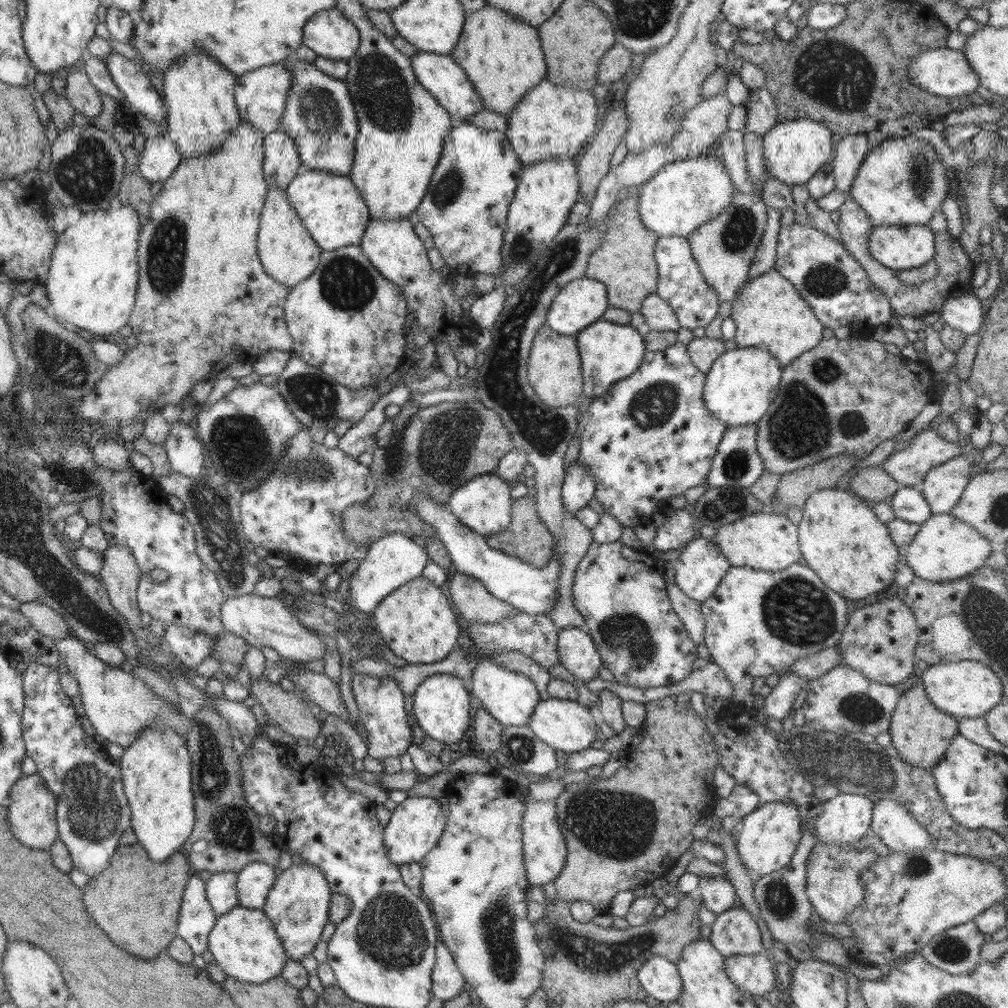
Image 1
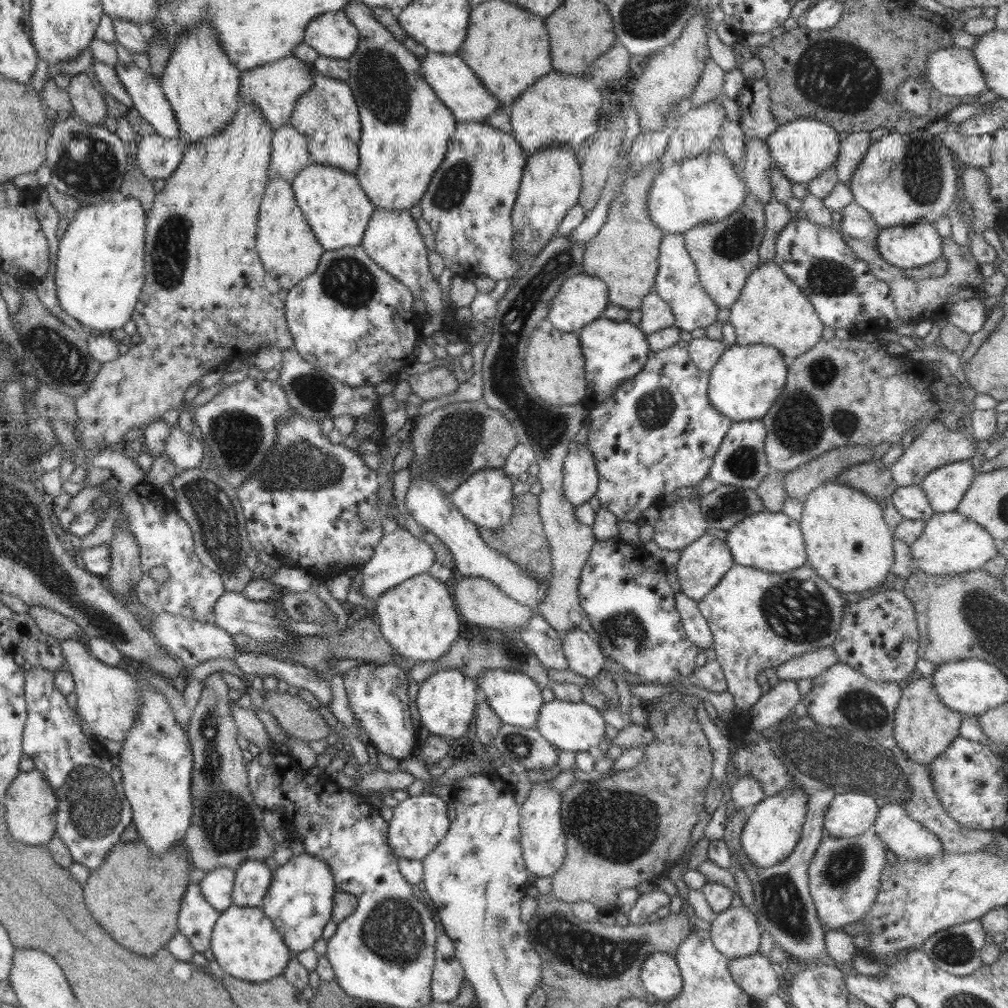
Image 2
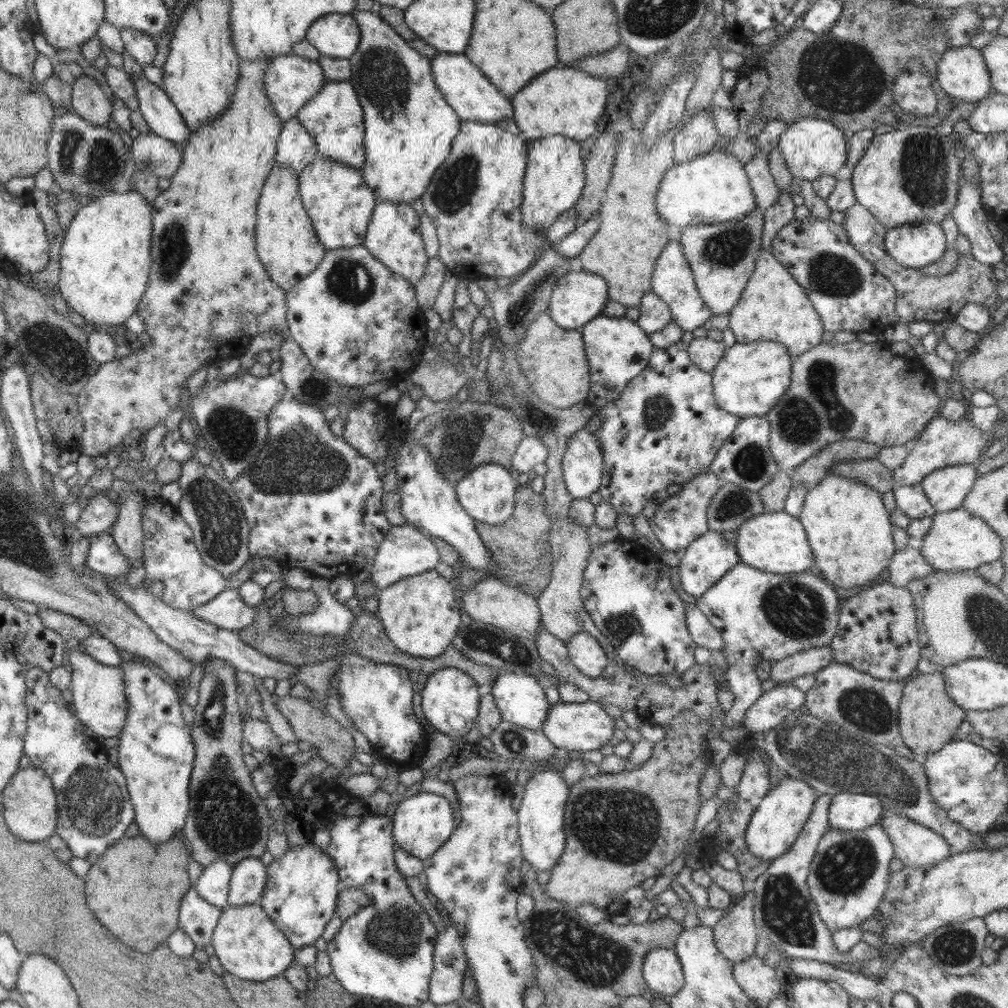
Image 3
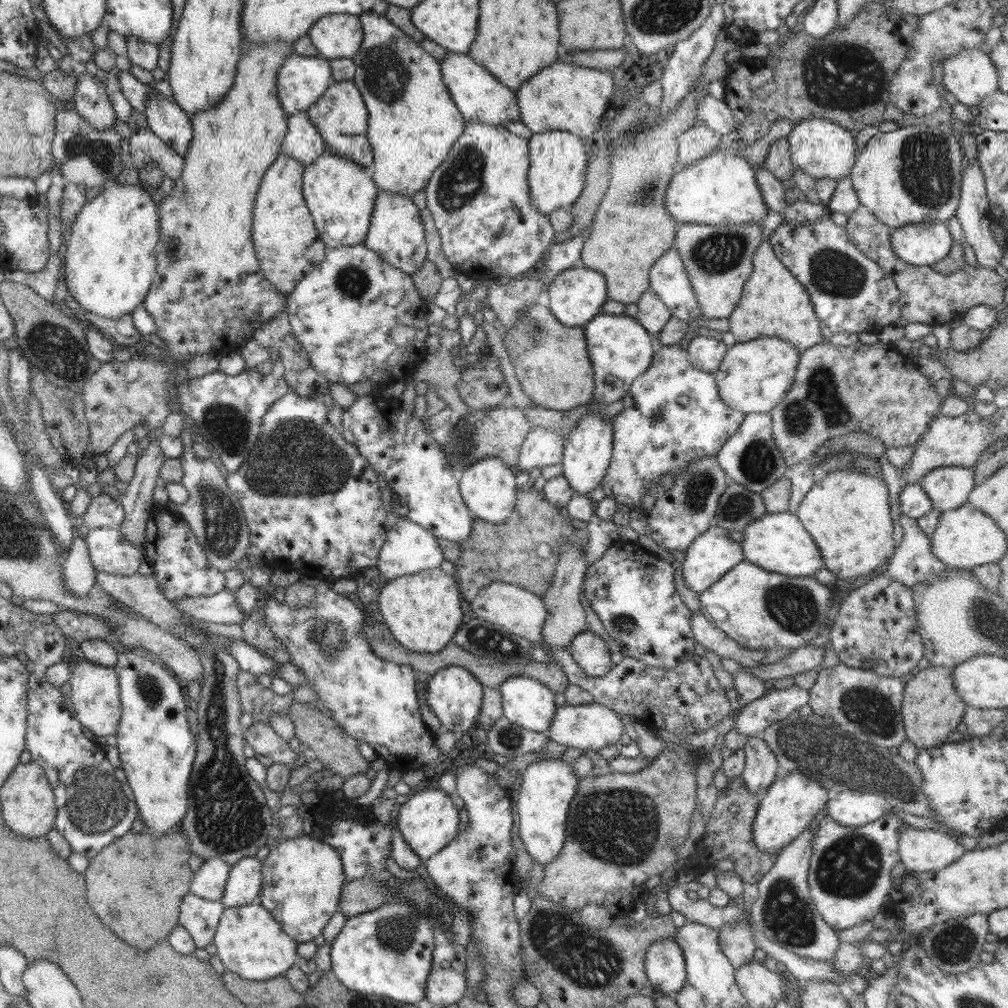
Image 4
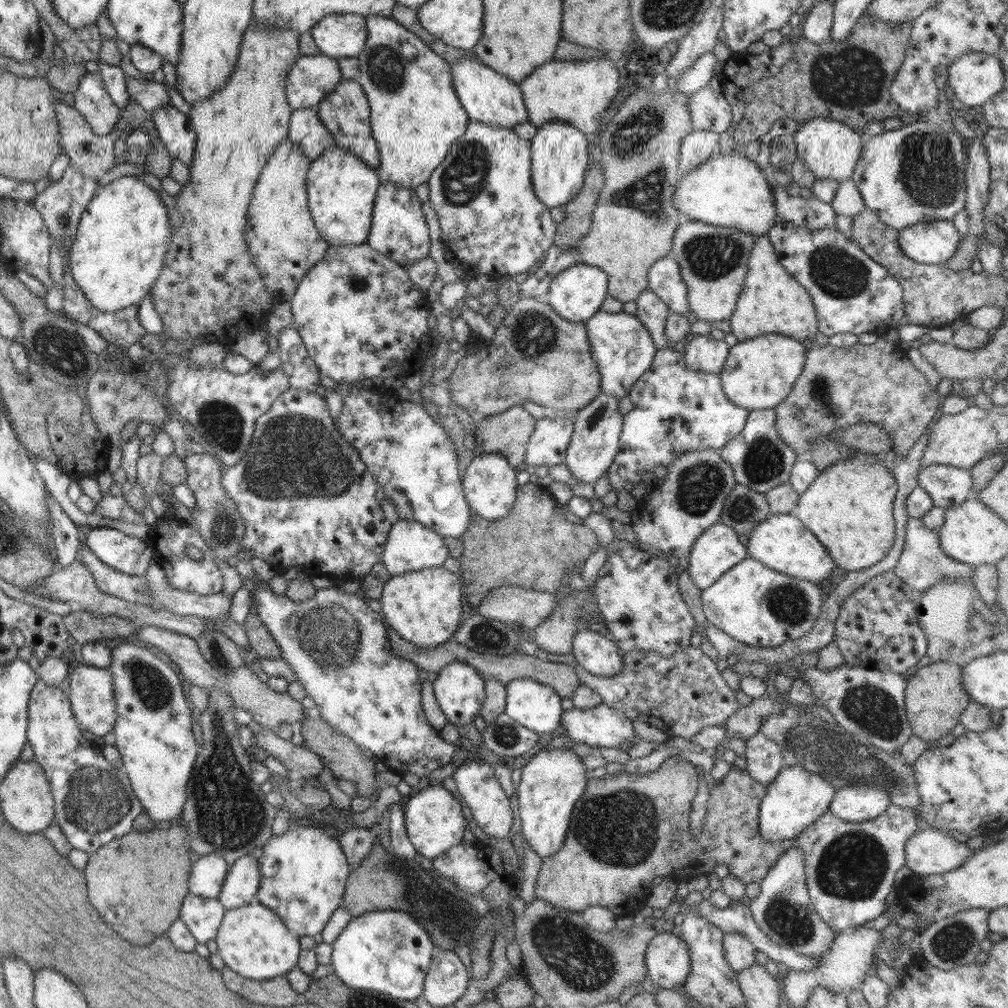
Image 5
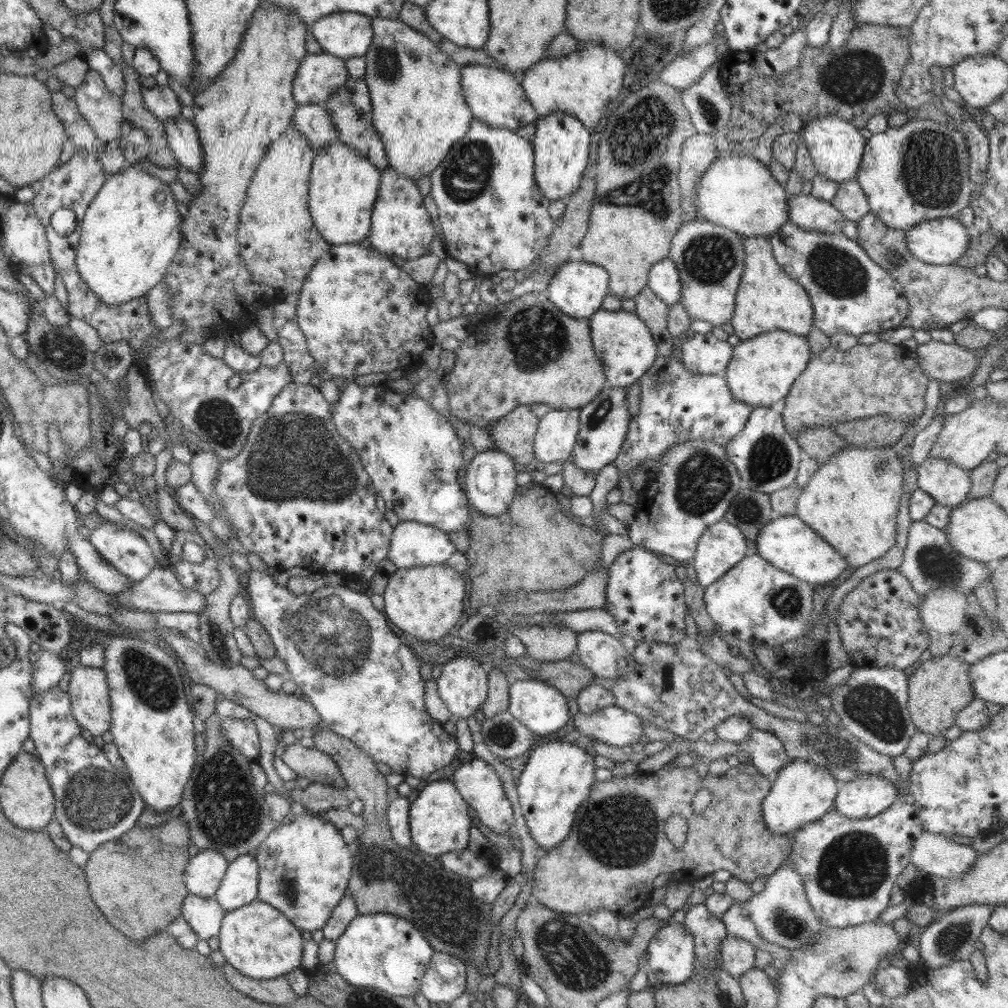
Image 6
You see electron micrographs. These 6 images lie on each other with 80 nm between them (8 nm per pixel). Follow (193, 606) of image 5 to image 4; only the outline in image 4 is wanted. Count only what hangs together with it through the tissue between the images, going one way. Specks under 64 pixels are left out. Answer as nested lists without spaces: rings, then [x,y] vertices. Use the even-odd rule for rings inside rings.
[[[226,589],[210,597],[183,597],[172,604],[182,614],[214,624],[241,624],[246,617],[240,614],[235,594]]]

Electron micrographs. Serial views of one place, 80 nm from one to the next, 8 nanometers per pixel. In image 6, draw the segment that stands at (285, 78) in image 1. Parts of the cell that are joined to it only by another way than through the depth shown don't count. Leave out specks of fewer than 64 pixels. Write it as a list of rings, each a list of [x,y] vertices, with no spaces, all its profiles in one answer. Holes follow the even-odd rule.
[[[322,52],[308,54],[296,72],[292,95],[298,105],[326,106],[328,98],[348,82],[345,60]]]

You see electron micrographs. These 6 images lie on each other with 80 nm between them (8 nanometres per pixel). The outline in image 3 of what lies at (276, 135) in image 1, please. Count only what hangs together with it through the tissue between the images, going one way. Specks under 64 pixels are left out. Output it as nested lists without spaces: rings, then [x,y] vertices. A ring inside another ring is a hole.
[[[298,118],[284,123],[276,145],[275,162],[301,173],[316,157],[317,146],[313,136],[300,125]]]

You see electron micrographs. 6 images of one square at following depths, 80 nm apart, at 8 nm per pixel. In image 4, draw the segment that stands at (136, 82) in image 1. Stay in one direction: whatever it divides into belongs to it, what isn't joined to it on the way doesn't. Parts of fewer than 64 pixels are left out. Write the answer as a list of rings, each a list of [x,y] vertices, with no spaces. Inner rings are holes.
[[[158,91],[146,103],[148,129],[170,146],[182,158],[192,140],[193,128],[190,116]]]

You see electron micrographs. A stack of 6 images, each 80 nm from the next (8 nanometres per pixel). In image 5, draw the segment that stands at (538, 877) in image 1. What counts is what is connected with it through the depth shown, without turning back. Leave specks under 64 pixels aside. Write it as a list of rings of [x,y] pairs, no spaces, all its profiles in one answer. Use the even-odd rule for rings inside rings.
[[[572,749],[538,750],[527,760],[527,764],[521,767],[516,802],[521,833],[531,849],[544,859],[552,856],[564,844],[575,802],[584,794],[591,773]]]

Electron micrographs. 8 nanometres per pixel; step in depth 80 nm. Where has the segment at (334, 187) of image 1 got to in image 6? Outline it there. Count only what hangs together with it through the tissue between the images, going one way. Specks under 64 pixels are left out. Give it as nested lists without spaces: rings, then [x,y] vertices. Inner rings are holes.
[[[339,139],[315,153],[309,176],[309,211],[324,240],[331,245],[361,244],[366,240],[380,180],[381,170]]]

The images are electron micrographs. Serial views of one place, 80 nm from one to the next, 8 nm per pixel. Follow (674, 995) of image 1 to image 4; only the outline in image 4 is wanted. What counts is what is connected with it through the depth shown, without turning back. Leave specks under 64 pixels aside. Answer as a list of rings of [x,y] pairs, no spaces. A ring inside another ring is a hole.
[[[674,938],[651,944],[645,956],[644,973],[650,982],[650,991],[675,994],[684,986],[687,975],[685,958]]]

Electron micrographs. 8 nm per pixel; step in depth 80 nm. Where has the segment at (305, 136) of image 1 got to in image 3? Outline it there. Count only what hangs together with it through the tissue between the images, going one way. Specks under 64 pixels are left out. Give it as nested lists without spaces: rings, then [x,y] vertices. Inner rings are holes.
[[[327,80],[324,88],[306,102],[296,118],[313,136],[318,156],[359,170],[365,166],[364,110],[352,82]]]

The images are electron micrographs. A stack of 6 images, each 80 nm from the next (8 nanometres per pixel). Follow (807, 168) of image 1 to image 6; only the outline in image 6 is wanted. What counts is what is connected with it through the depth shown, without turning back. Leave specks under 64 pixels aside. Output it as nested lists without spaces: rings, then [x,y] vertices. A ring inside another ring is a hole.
[[[820,118],[804,124],[800,134],[808,147],[816,175],[825,176],[840,184],[855,180],[867,141],[856,127],[844,118]]]

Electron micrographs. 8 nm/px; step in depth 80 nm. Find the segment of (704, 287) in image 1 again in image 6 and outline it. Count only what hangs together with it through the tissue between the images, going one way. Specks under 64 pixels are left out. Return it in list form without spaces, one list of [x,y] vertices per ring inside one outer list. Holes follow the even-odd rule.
[[[669,256],[652,265],[647,286],[669,307],[680,303],[682,283],[678,269]]]

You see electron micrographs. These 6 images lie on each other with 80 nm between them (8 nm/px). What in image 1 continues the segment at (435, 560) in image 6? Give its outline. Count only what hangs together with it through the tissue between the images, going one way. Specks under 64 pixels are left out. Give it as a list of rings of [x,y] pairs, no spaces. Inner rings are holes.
[[[394,533],[376,540],[370,545],[370,550],[358,570],[354,572],[354,578],[349,583],[346,607],[364,613],[374,613],[376,607],[384,597],[388,597],[392,591],[400,589],[400,586],[423,576],[424,568],[430,563],[426,548],[415,544],[414,540]]]

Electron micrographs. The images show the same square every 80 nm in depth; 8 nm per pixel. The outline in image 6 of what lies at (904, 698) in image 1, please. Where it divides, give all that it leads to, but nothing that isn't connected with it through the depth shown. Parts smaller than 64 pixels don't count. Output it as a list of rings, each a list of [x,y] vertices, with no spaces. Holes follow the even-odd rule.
[[[944,654],[919,663],[912,669],[907,707],[918,731],[937,737],[955,725],[958,712],[976,698],[970,682],[970,668],[971,664],[962,661],[962,658]]]

